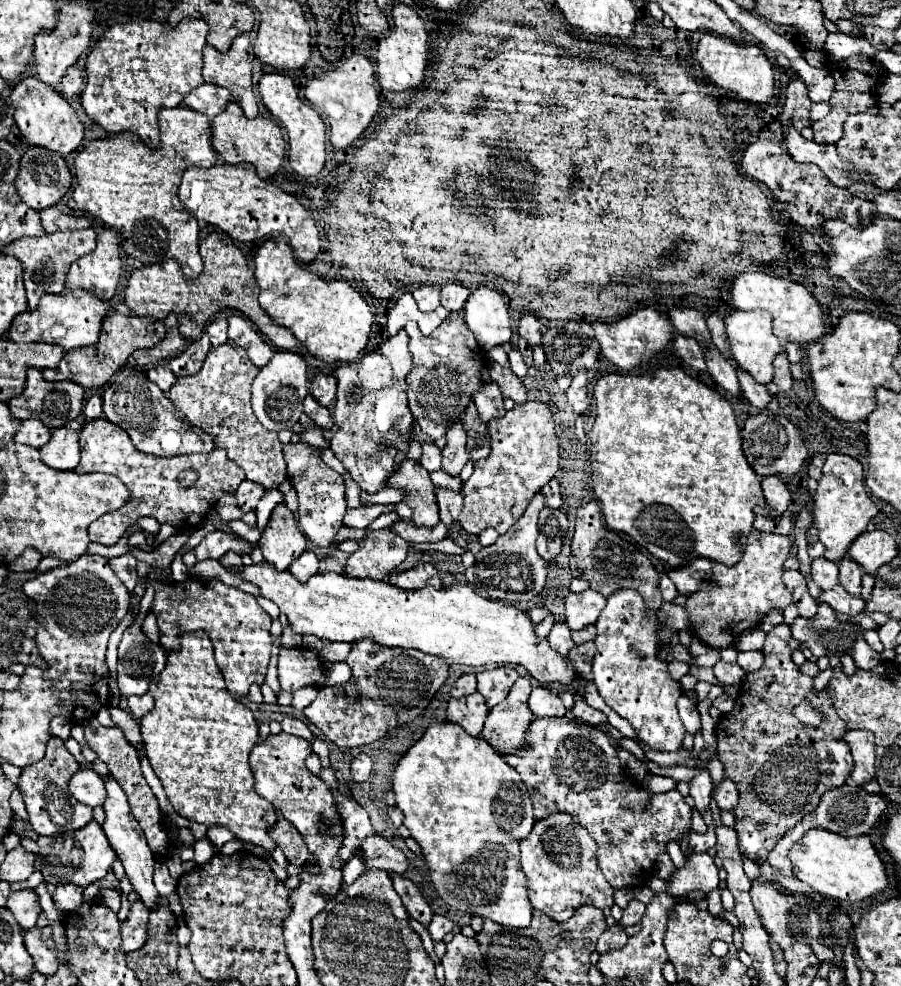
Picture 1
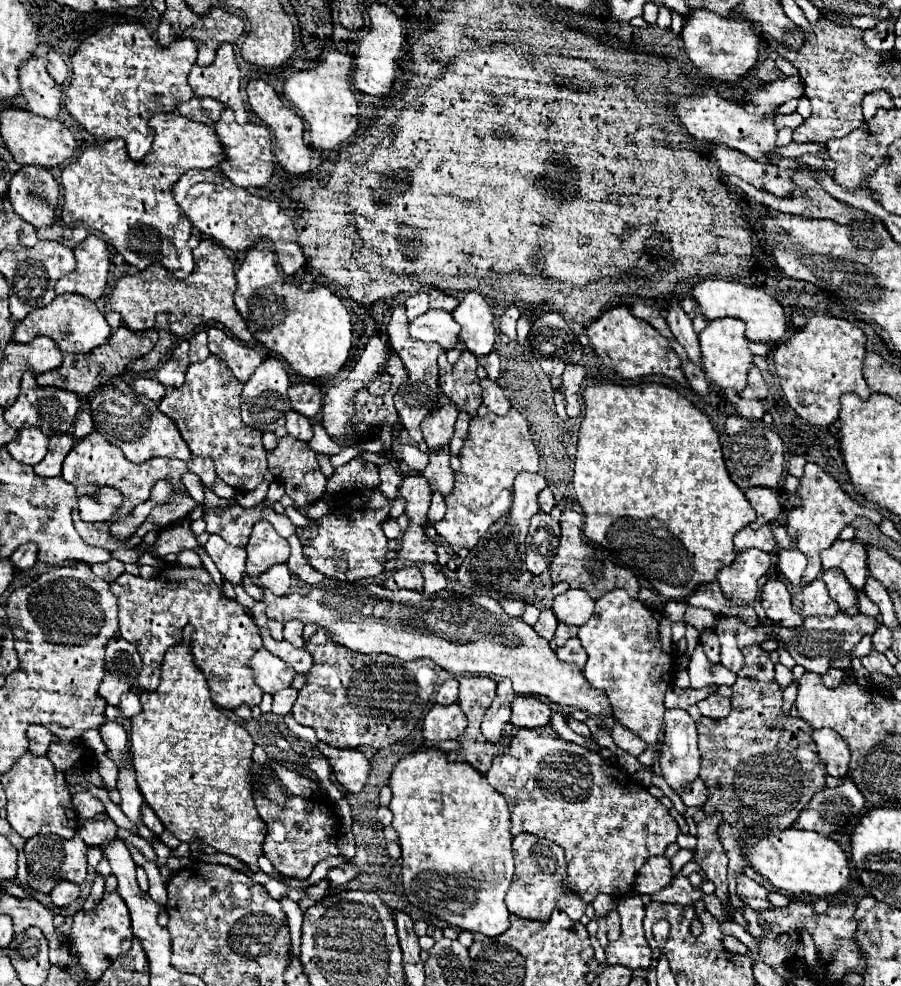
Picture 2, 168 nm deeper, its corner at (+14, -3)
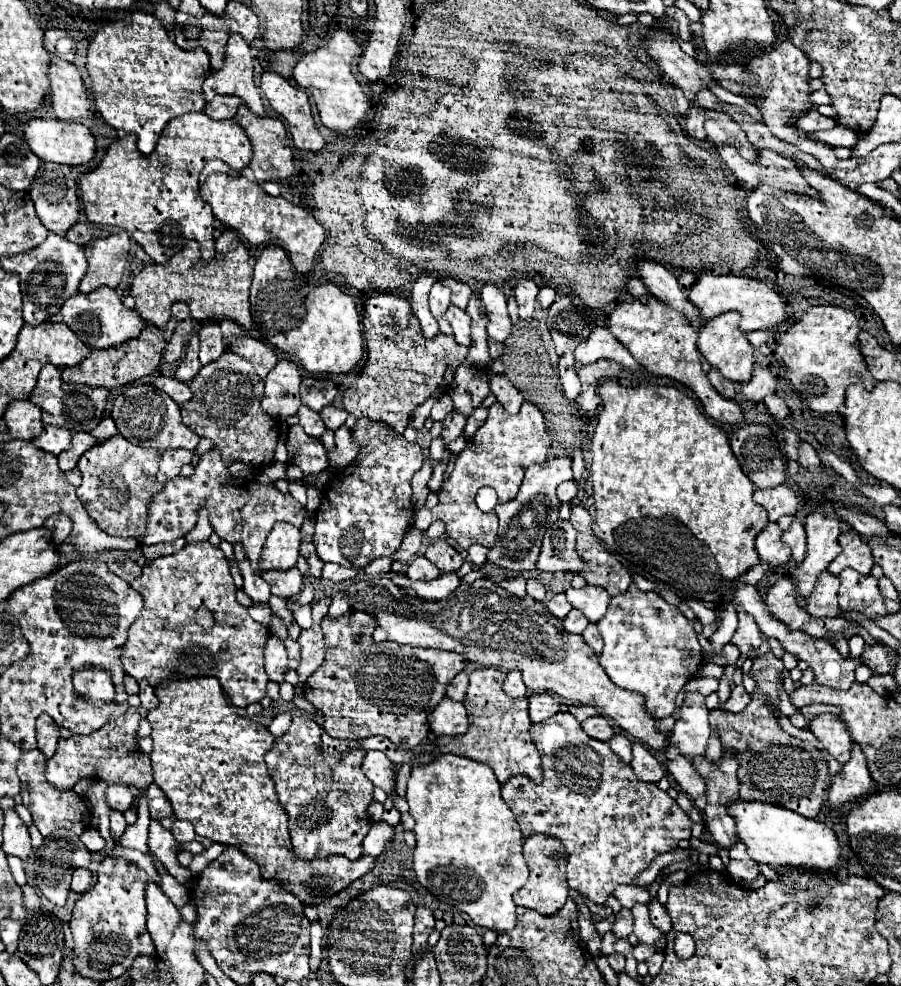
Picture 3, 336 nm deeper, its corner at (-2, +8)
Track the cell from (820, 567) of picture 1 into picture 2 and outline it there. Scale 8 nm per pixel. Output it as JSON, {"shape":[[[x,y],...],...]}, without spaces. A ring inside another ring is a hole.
{"shape":[[[780,549],[778,551],[778,569],[782,571],[782,575],[794,585],[794,587],[802,587],[802,573],[806,569],[806,555],[798,549]]]}

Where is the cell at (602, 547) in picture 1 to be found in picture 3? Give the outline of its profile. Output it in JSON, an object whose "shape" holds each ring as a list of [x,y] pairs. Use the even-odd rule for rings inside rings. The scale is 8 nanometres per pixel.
{"shape":[[[574,506],[572,508],[572,516],[570,516],[570,524],[576,528],[578,536],[576,536],[576,552],[578,556],[588,564],[588,572],[584,572],[584,578],[586,582],[594,584],[594,586],[602,586],[606,588],[606,592],[610,596],[618,596],[620,592],[624,592],[624,588],[630,586],[632,578],[630,578],[630,572],[616,560],[616,556],[594,536],[592,532],[592,522],[594,522],[594,516],[592,512],[588,512],[586,508],[582,506]]]}

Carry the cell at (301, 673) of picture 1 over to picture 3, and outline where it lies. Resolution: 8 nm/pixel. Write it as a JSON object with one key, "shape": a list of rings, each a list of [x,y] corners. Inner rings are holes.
{"shape":[[[274,634],[268,638],[264,648],[264,664],[266,664],[266,672],[270,680],[274,682],[284,680],[284,672],[288,670],[288,654],[286,654],[284,642]]]}

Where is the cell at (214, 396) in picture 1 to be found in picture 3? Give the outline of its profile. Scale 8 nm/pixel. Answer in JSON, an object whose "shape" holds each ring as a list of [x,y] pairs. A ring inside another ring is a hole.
{"shape":[[[232,352],[222,354],[220,360],[200,368],[196,378],[190,382],[190,388],[194,398],[184,404],[182,420],[198,436],[210,438],[214,446],[220,448],[226,466],[240,460],[254,468],[266,468],[274,462],[278,420],[260,408],[260,400],[264,398],[264,384],[246,358]]]}

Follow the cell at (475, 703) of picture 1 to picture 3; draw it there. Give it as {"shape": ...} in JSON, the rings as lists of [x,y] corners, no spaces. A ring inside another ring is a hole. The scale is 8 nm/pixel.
{"shape":[[[444,698],[428,716],[428,726],[436,736],[464,734],[468,730],[468,714],[464,704]]]}

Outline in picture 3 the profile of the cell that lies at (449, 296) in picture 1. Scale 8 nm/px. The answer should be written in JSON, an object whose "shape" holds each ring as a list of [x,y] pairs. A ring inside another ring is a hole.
{"shape":[[[442,278],[440,282],[452,290],[452,304],[464,310],[468,300],[472,298],[472,288],[466,282],[460,282],[460,280],[454,280],[454,278]]]}

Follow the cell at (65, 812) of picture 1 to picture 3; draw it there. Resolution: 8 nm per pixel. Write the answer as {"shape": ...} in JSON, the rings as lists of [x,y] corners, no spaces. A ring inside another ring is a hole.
{"shape":[[[38,748],[24,752],[18,760],[16,770],[18,770],[18,778],[22,782],[22,790],[20,790],[22,802],[30,810],[32,820],[44,838],[50,836],[56,828],[66,828],[66,830],[72,830],[76,834],[84,832],[84,828],[90,824],[90,810],[86,806],[86,800],[72,790],[56,790],[54,786],[50,786],[46,782],[46,776],[44,776],[46,758]]]}

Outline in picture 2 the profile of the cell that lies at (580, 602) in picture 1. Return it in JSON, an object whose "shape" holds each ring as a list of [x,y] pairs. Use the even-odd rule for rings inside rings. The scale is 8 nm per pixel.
{"shape":[[[570,589],[568,593],[554,599],[552,611],[560,623],[580,627],[590,619],[594,611],[594,599],[582,589]]]}

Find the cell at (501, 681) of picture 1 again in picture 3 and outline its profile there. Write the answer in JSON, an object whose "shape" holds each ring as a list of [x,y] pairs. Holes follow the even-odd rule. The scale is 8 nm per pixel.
{"shape":[[[482,668],[470,672],[470,686],[466,690],[464,708],[470,718],[468,732],[462,736],[442,736],[434,740],[434,746],[442,754],[458,754],[466,758],[474,758],[476,762],[488,764],[498,782],[506,784],[510,776],[528,776],[532,782],[540,784],[542,768],[540,768],[540,754],[530,738],[530,718],[528,702],[514,700],[504,694],[504,672],[496,668]],[[514,732],[514,734],[512,734]]]}

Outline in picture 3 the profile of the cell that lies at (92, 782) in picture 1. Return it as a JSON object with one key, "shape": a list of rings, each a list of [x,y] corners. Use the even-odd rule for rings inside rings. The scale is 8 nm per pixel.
{"shape":[[[108,786],[106,788],[106,798],[108,798],[108,804],[112,810],[118,810],[118,812],[126,812],[132,804],[134,804],[134,796],[130,792],[128,786]]]}

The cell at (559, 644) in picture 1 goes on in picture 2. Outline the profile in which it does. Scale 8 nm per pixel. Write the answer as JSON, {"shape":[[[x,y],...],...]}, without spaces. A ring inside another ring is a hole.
{"shape":[[[542,611],[538,623],[534,625],[534,631],[536,631],[540,637],[552,641],[552,639],[554,639],[556,625],[558,625],[558,619],[554,617],[554,613],[552,613],[552,611]]]}

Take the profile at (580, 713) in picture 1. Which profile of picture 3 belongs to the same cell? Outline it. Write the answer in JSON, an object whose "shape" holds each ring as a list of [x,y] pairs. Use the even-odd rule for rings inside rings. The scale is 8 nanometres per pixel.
{"shape":[[[602,716],[586,718],[586,720],[582,722],[582,730],[584,730],[588,736],[592,736],[592,738],[596,738],[596,740],[604,740],[604,742],[608,742],[608,740],[614,736],[614,730],[610,728],[608,720],[602,718]]]}

